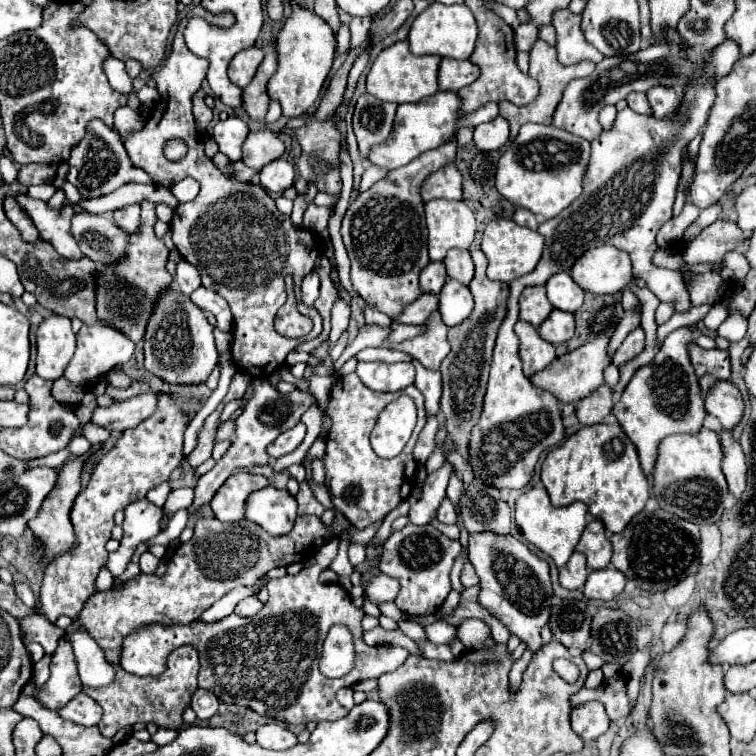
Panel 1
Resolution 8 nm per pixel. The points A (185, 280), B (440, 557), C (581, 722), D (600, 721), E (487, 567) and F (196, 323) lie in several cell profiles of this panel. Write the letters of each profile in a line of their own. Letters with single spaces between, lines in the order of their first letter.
A
B
C D
E
F

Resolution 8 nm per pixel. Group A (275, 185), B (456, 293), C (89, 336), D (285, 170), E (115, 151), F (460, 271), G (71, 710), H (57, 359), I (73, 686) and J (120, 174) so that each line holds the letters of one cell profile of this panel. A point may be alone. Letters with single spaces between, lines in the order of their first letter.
A D
B
C
E J
F
G
H
I

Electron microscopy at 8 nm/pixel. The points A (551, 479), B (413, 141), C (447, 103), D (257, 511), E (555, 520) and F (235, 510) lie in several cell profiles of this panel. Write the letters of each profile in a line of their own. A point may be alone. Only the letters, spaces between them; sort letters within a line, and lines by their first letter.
A
B C
D
E
F

